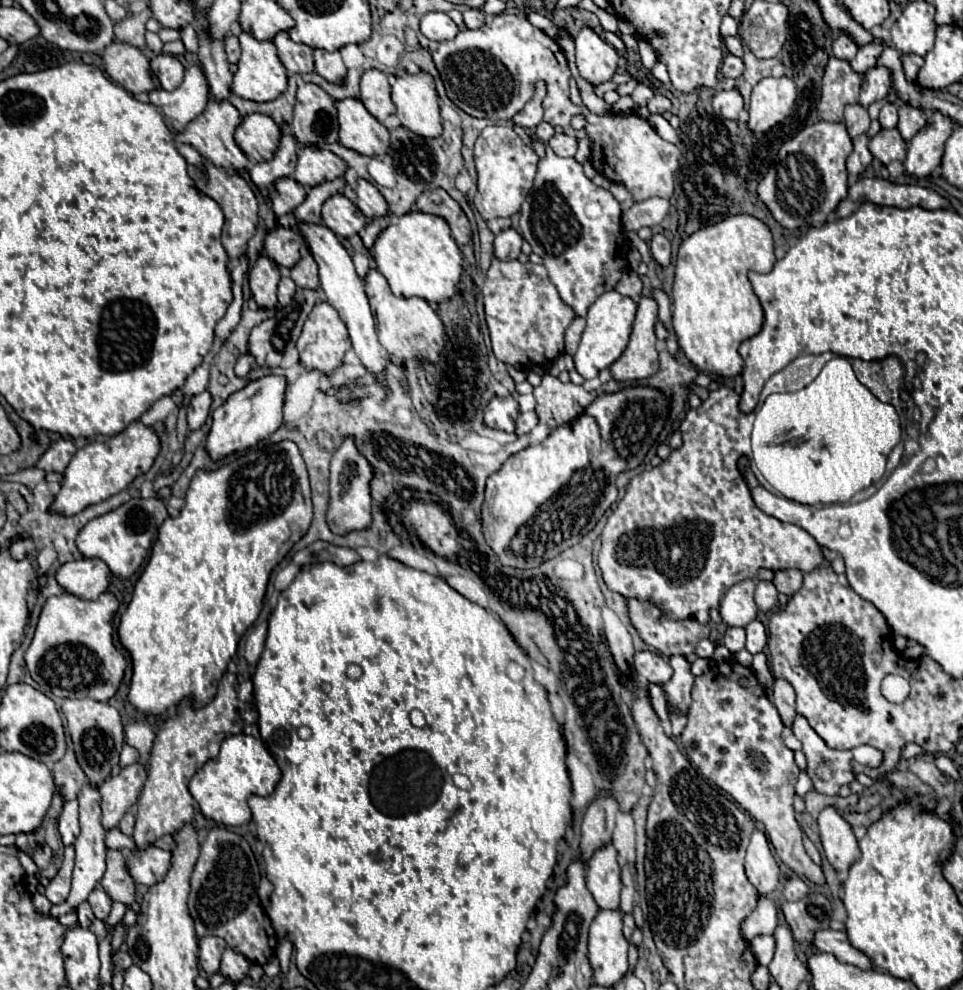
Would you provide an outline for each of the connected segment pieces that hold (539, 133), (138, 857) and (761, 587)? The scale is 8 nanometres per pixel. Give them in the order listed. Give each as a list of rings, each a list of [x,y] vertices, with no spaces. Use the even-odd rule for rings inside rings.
[[[540,122],[534,130],[534,136],[540,140],[540,142],[548,142],[552,136],[554,136],[554,128],[548,124],[548,122]]]
[[[154,846],[146,850],[134,850],[126,858],[126,868],[136,884],[152,886],[166,876],[166,870],[170,868],[170,852]]]
[[[768,580],[758,582],[758,584],[756,584],[754,600],[756,600],[756,606],[758,606],[762,612],[768,612],[768,610],[776,604],[776,600],[778,600],[778,590],[776,590],[774,584],[768,582]]]

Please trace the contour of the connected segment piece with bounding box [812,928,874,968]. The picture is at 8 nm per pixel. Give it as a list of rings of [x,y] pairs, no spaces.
[[[830,928],[828,930],[814,930],[812,946],[822,952],[834,954],[840,962],[854,964],[858,968],[872,968],[874,966],[860,950],[854,950],[854,946],[850,946],[844,932],[836,932]]]

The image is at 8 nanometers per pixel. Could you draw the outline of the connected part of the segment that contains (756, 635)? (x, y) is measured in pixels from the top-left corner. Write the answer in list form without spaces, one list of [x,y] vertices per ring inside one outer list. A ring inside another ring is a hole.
[[[752,620],[746,626],[746,650],[750,654],[762,652],[766,648],[766,628],[760,620]]]

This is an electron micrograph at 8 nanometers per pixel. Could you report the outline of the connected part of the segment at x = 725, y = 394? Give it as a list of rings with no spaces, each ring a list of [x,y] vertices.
[[[720,386],[718,390],[710,392],[708,400],[702,402],[700,408],[687,411],[680,424],[684,438],[682,448],[674,450],[668,460],[650,472],[636,474],[630,480],[624,498],[608,516],[602,532],[598,566],[610,590],[622,594],[624,598],[654,602],[672,620],[694,618],[706,624],[710,620],[708,610],[718,606],[720,596],[740,580],[758,574],[758,570],[768,568],[772,572],[778,572],[796,568],[808,574],[824,564],[822,548],[808,532],[760,512],[754,504],[752,492],[746,488],[746,480],[738,470],[738,460],[742,456],[748,456],[756,480],[768,490],[772,490],[772,486],[762,478],[760,470],[752,462],[752,422],[754,414],[740,412],[738,396],[728,386]]]

